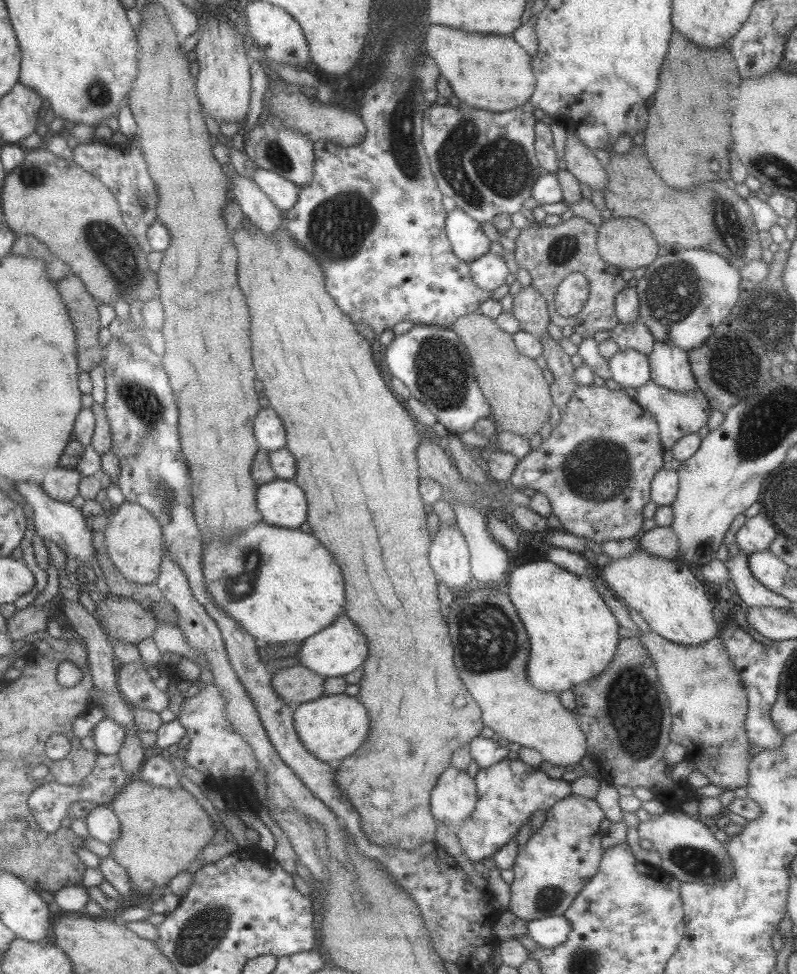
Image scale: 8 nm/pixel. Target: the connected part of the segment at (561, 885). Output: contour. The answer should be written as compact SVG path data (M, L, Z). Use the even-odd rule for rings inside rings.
M574 793L547 810L544 825L519 850L512 866L515 879L508 910L526 921L563 915L600 869L605 849L600 843L605 835L600 822L604 818L605 812L596 799Z

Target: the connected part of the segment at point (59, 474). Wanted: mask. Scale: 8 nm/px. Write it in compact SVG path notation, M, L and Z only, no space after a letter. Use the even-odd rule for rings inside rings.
M56 467L50 469L41 487L56 500L70 503L72 498L79 494L79 482L83 476L76 469L67 469L64 467Z

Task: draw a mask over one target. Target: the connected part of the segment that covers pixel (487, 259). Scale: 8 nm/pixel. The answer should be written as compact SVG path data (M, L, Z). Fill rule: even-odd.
M492 252L483 254L469 265L473 281L478 285L478 288L488 292L502 286L508 278L508 274L510 274L504 257Z

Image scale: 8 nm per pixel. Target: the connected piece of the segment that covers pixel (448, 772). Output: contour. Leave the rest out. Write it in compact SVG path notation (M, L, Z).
M449 766L440 775L431 792L431 813L436 822L455 832L474 812L477 805L477 786L466 770Z

